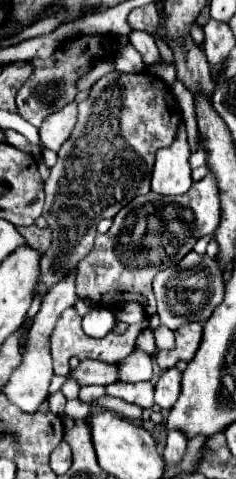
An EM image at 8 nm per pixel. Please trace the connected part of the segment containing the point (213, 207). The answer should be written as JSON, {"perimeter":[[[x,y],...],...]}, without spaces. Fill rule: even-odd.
{"perimeter":[[[209,172],[205,180],[195,182],[193,188],[183,196],[157,196],[155,192],[149,192],[147,196],[139,196],[131,200],[125,208],[119,210],[119,214],[113,218],[113,226],[109,232],[99,234],[95,240],[95,248],[87,258],[83,258],[77,266],[77,296],[83,300],[91,300],[101,306],[115,308],[123,302],[139,302],[145,308],[145,314],[155,314],[155,296],[153,296],[153,276],[165,268],[173,268],[183,260],[187,252],[191,252],[193,244],[207,234],[213,234],[219,224],[219,192],[217,192],[217,180]]]}

